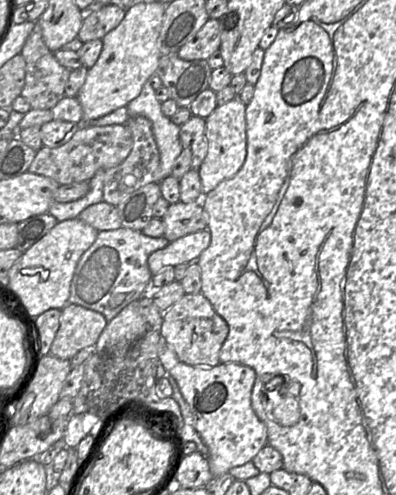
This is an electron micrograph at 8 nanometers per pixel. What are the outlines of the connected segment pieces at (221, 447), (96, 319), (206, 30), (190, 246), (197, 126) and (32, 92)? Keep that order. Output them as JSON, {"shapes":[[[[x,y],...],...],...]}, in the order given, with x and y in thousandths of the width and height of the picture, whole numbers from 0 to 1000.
{"shapes":[[[[414,691],[399,707],[402,729],[447,772],[487,838],[490,863],[525,905],[525,933],[538,964],[556,964],[583,945],[636,931],[672,901],[674,867],[634,820],[644,749],[621,737],[576,731],[538,741],[485,739],[457,731]]],[[[194,614],[154,626],[152,653],[124,717],[177,727],[212,703],[235,703],[273,648],[250,630]]],[[[528,36],[513,55],[447,105],[470,123],[523,121],[558,91],[553,40]]],[[[505,465],[455,479],[409,503],[394,505],[374,519],[374,539],[394,556],[422,537],[495,529],[505,513],[528,497],[528,465]]],[[[485,232],[470,248],[455,255],[455,287],[462,301],[477,303],[482,335],[497,345],[518,321],[525,303],[518,255],[518,238],[492,232]]],[[[96,40],[88,44],[86,59],[68,75],[51,111],[56,111],[66,125],[63,170],[51,194],[73,206],[81,220],[129,222],[164,196],[164,174],[179,141],[159,135],[111,87]]]]}

